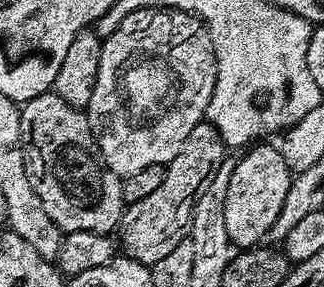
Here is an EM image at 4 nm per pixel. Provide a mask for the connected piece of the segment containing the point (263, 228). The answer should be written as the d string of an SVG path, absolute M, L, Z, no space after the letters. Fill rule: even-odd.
M262 144L253 145L249 154L238 158L230 184L226 184L226 232L236 248L252 248L265 241L282 204L286 204L286 192L290 192L294 177L277 147L258 145Z

